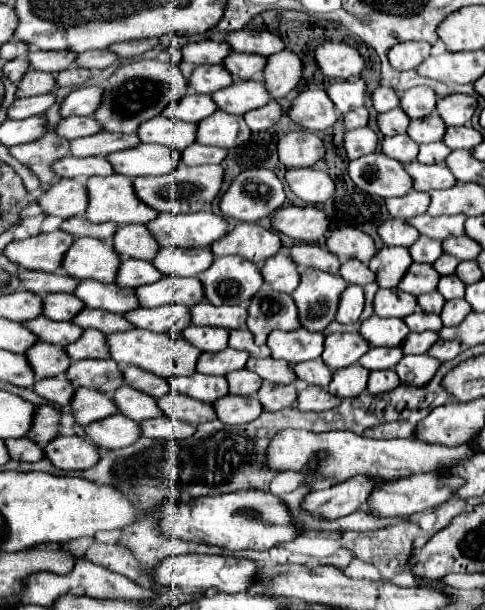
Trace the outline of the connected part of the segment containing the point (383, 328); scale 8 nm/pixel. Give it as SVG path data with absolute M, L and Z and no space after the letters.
M370 316L360 324L360 336L370 346L400 346L410 330L400 318Z

